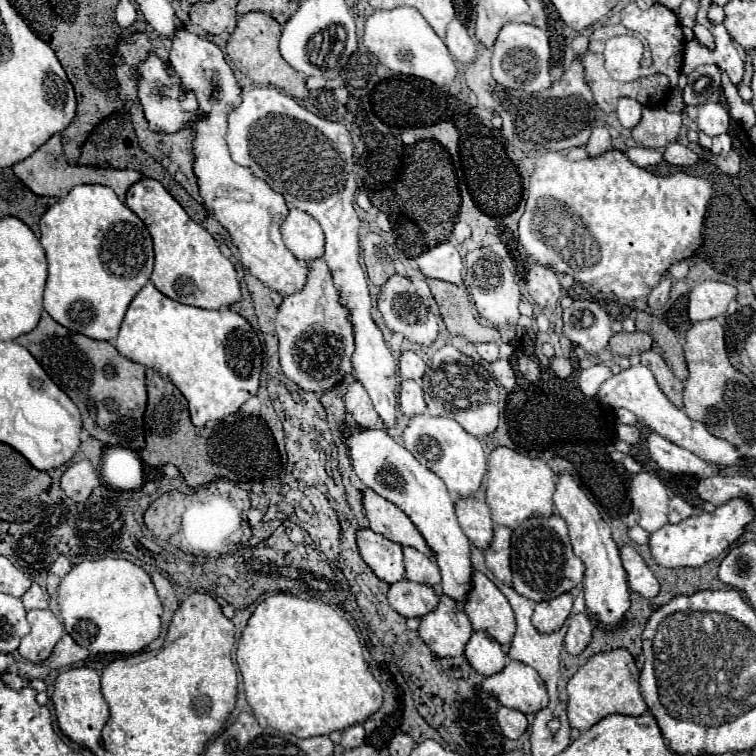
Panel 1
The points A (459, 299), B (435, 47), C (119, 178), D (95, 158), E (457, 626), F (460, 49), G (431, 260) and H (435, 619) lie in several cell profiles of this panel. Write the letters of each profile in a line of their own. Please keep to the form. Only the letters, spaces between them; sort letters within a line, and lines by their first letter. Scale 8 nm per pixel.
A
B
C
D
E H
F
G

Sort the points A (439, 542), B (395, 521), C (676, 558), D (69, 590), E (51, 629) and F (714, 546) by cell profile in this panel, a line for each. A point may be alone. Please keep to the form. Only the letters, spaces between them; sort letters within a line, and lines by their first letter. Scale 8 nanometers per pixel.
A
B
C F
D
E

